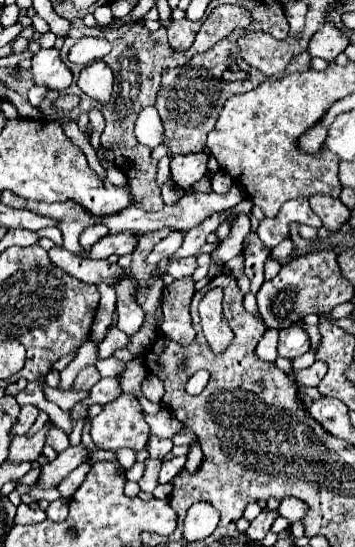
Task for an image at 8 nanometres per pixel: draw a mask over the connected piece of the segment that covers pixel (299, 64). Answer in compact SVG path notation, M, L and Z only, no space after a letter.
M307 51L300 53L296 57L293 57L288 65L288 70L285 70L283 74L290 74L294 72L305 72L310 68L311 56Z

